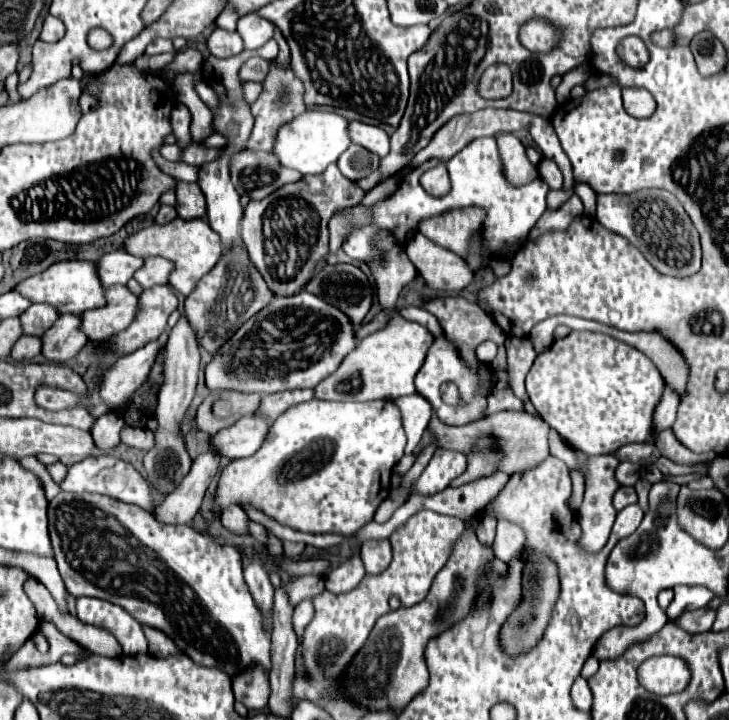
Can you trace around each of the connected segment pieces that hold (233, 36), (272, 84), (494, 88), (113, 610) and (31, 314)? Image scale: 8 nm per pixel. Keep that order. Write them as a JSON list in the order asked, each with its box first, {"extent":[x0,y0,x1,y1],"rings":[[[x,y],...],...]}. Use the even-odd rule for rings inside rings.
[{"extent":[207,27,243,57],"rings":[[[215,27],[213,33],[207,37],[207,49],[215,57],[233,57],[243,51],[243,41],[237,31],[229,33]]]},{"extent":[249,61,307,151],"rings":[[[273,61],[273,67],[267,75],[267,79],[263,81],[263,93],[261,97],[253,103],[253,117],[255,117],[255,127],[249,139],[249,149],[257,149],[257,151],[271,151],[273,147],[273,139],[275,133],[279,129],[279,125],[291,121],[293,117],[297,117],[299,113],[303,113],[307,107],[303,103],[303,83],[297,81],[297,77],[293,75],[291,69],[281,69],[277,67],[277,63]]]},{"extent":[477,65,511,99],"rings":[[[491,65],[479,81],[477,91],[481,93],[481,97],[485,99],[503,99],[509,97],[511,93],[511,71],[507,65]]]},{"extent":[77,597,147,655],"rings":[[[95,597],[77,599],[77,617],[83,623],[99,625],[111,631],[123,647],[125,655],[147,653],[147,639],[143,635],[141,623],[135,621],[125,609]]]},{"extent":[19,305,59,337],"rings":[[[31,305],[25,313],[21,313],[19,319],[25,335],[41,337],[41,333],[45,333],[55,323],[57,317],[59,317],[59,311],[49,305]]]}]

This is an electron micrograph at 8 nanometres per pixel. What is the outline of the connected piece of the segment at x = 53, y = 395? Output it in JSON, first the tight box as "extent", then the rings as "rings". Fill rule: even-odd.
{"extent":[35,385,77,411],"rings":[[[41,385],[35,393],[37,405],[51,409],[51,411],[61,411],[61,409],[69,409],[77,403],[77,395],[71,391],[63,391],[63,389],[55,389],[55,387],[47,387]]]}

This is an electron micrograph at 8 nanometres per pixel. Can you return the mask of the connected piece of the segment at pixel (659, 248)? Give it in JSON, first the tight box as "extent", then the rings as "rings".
{"extent":[595,189,701,277],"rings":[[[639,189],[635,193],[623,195],[599,193],[595,215],[601,225],[629,239],[659,273],[673,277],[689,277],[699,271],[701,267],[699,233],[673,193],[665,189]]]}

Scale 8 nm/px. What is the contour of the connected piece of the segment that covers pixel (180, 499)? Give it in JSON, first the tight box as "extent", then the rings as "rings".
{"extent":[155,451,221,525],"rings":[[[213,451],[199,455],[193,461],[193,467],[189,475],[183,479],[183,483],[157,505],[157,513],[155,513],[157,521],[165,525],[177,525],[177,523],[189,525],[201,507],[203,495],[211,479],[219,469],[219,459],[221,455]]]}

